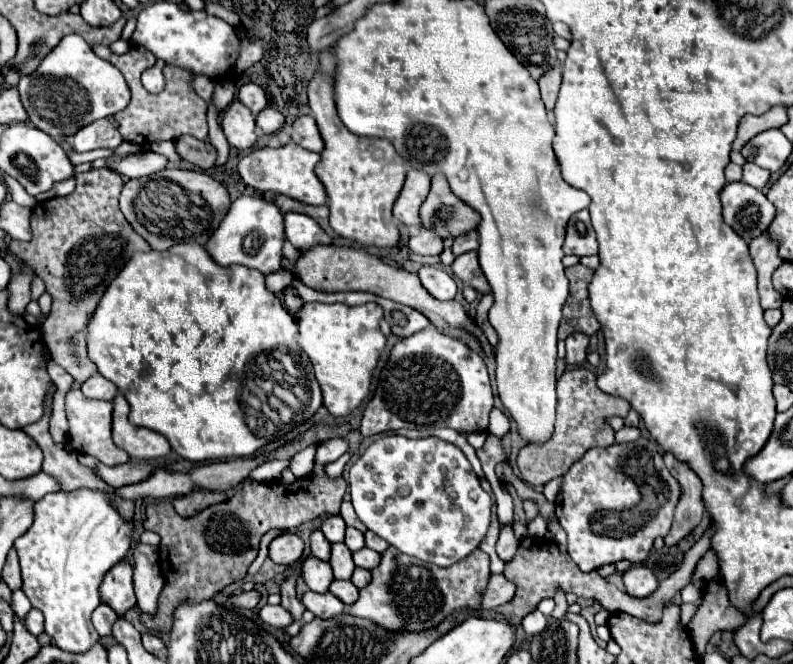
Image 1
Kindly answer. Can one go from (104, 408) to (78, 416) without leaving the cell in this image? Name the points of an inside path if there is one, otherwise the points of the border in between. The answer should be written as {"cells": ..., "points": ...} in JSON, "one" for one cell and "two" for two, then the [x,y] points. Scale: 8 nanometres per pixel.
{"cells":"one","points":[[91,411]]}

